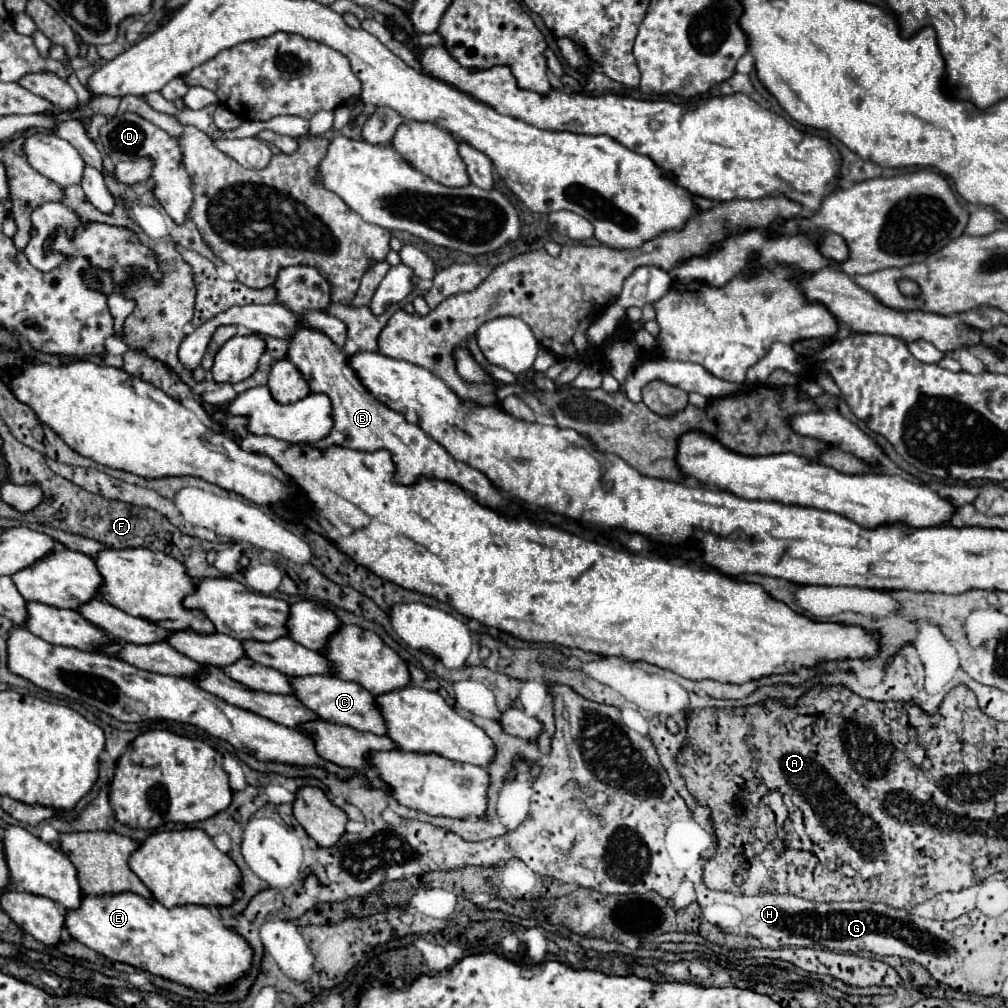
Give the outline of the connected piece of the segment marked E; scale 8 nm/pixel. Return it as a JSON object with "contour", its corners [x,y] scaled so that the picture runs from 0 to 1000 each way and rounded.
{"contour":[[[133,885],[101,887],[101,889],[83,887],[75,903],[65,903],[63,919],[73,933],[85,937],[87,940],[95,942],[97,946],[109,952],[131,956],[139,962],[167,970],[171,974],[183,976],[198,984],[214,984],[216,980],[224,980],[226,976],[230,976],[234,970],[242,966],[242,962],[248,958],[250,952],[250,940],[244,937],[240,929],[236,929],[232,923],[224,921],[218,915],[218,909],[212,901],[194,899],[194,897],[163,901],[157,893],[141,891]]]}

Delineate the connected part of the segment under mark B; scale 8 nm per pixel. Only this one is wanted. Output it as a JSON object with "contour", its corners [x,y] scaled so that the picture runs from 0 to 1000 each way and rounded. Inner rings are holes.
{"contour":[[[298,323],[290,331],[290,335],[286,335],[286,355],[300,369],[300,373],[304,373],[304,379],[308,381],[308,389],[323,389],[327,397],[331,397],[331,429],[327,429],[323,437],[313,438],[315,444],[323,444],[327,440],[335,440],[359,448],[373,448],[381,444],[389,450],[389,456],[393,460],[393,476],[399,480],[409,480],[415,472],[444,476],[458,482],[462,488],[470,490],[478,502],[490,506],[502,502],[508,510],[516,510],[512,500],[500,494],[478,468],[466,464],[460,458],[452,458],[435,438],[423,433],[417,423],[403,419],[403,415],[397,409],[387,407],[385,403],[375,399],[361,385],[355,371],[347,365],[345,353],[321,329],[306,323]]]}

